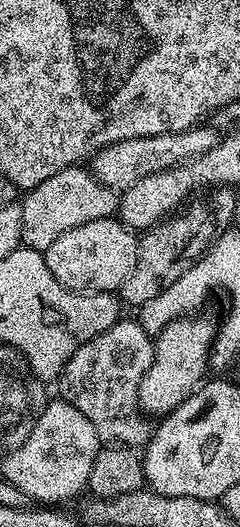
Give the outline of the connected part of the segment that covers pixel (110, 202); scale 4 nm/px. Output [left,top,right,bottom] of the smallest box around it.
[21,165,120,252]

